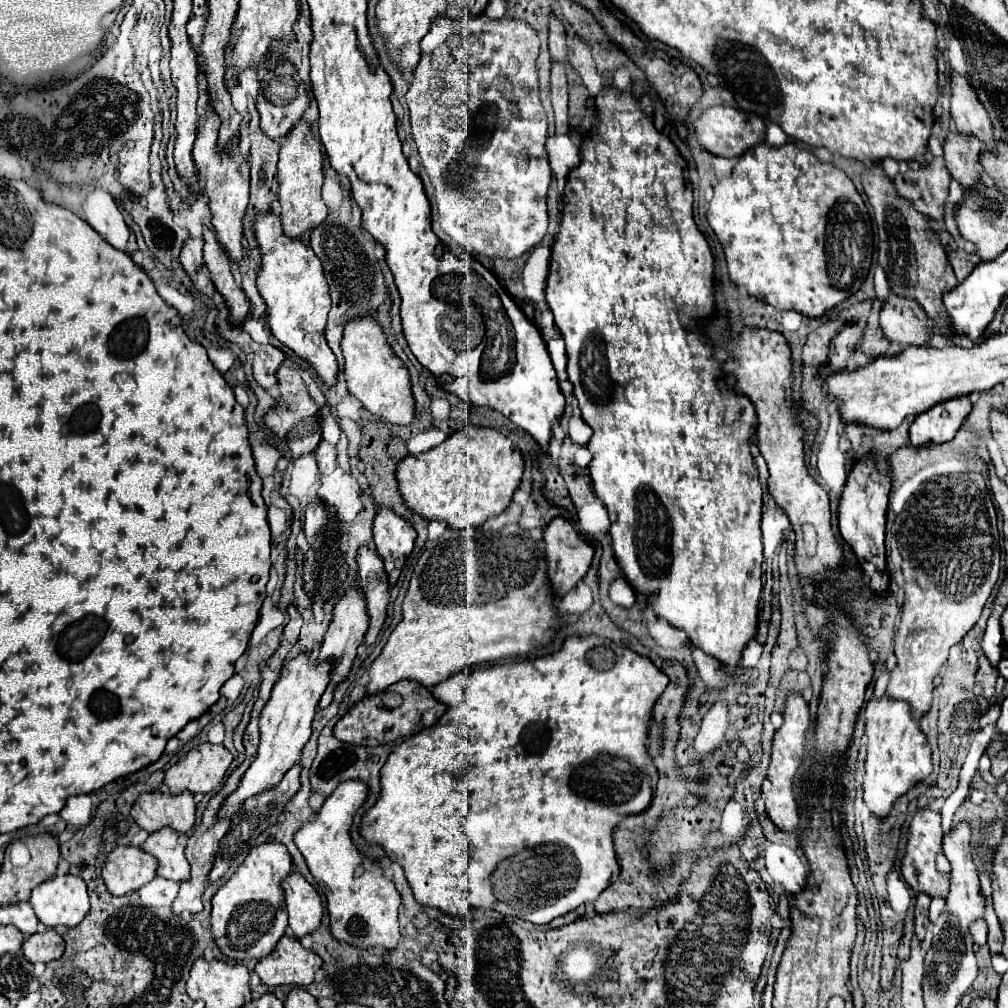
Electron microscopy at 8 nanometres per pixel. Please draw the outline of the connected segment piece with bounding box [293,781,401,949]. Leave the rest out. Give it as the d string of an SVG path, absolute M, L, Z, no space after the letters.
M343 781L337 789L325 799L317 817L303 825L295 833L295 845L303 853L307 867L317 883L323 883L327 911L331 917L331 933L339 941L349 945L357 945L361 949L383 945L385 949L393 949L399 943L399 919L397 909L401 905L401 897L391 879L383 875L383 871L361 853L357 853L349 829L353 825L353 817L357 809L365 803L369 795L369 785L365 781Z

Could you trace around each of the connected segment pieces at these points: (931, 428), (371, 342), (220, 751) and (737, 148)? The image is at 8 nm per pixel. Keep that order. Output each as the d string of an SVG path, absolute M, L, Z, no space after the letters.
M953 397L941 405L933 405L925 413L919 413L909 427L911 445L927 443L947 443L955 437L965 417L971 413L971 403L967 397Z
M363 315L349 319L343 329L341 351L345 357L345 379L349 391L363 403L363 407L393 425L409 425L415 415L415 399L411 395L409 371L401 357L397 357L387 343L387 337L375 317Z
M203 743L201 751L191 749L165 773L165 785L173 795L183 791L209 793L221 783L231 761L233 757L223 745Z
M711 107L707 109L699 121L695 123L697 129L697 139L699 143L713 155L719 157L741 157L747 149L751 149L757 143L765 141L765 123L763 119L759 119L757 115L749 115L741 109L733 109L733 107Z

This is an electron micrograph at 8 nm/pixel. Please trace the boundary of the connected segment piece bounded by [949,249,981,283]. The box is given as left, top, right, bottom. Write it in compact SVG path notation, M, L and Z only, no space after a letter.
M963 249L949 253L949 261L951 261L953 269L955 269L955 277L957 277L959 283L981 263L981 259L977 257L977 253L967 253Z

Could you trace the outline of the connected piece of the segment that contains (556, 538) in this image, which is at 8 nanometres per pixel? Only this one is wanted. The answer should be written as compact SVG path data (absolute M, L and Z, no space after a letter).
M555 517L543 531L543 543L545 543L545 551L547 551L547 563L549 563L549 581L555 589L555 593L559 597L563 597L565 593L569 593L587 573L595 547L577 533L577 529L565 519L565 517Z

